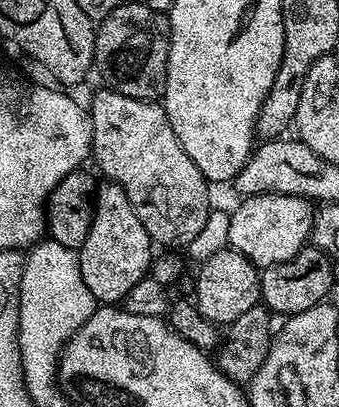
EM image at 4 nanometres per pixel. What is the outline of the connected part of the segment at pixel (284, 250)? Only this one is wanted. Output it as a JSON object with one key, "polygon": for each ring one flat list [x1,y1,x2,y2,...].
{"polygon":[[267,193,243,198,242,204,230,213,227,239,229,250,239,251,259,269,288,261,307,246,315,214,315,204,299,195]]}

